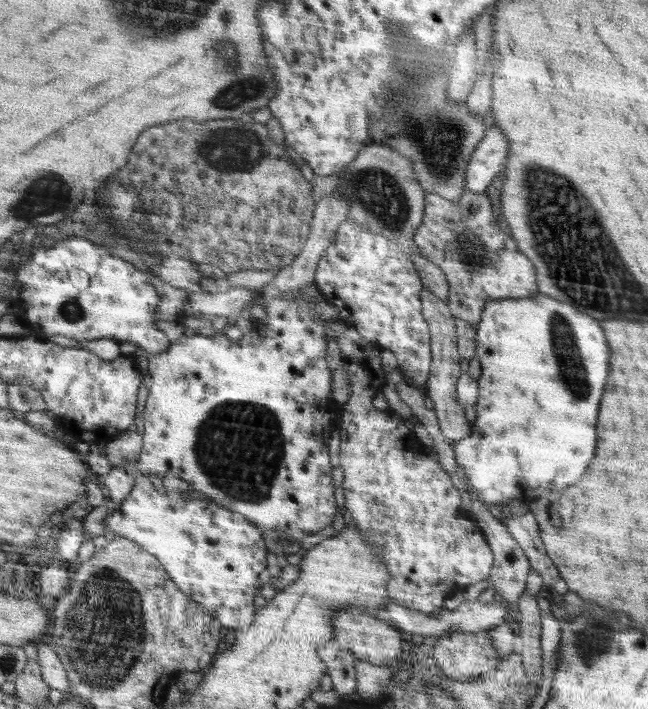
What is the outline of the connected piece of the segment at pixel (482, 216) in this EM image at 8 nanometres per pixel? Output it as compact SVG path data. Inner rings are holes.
M466 190L456 201L425 193L424 200L424 218L413 240L420 255L445 274L449 282L447 303L455 316L475 326L490 301L524 298L538 292L532 262L518 252L514 239L498 227L486 193Z

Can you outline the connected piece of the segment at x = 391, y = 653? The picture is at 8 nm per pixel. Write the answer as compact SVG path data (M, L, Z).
M357 608L338 610L331 619L335 641L344 649L349 649L360 661L368 661L375 665L387 665L402 654L402 638L400 632L392 628L392 624L381 617L373 618L364 610Z

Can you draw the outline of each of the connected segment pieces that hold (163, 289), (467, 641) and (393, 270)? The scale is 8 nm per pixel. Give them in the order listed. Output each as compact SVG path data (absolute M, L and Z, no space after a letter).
M152 278L154 288L160 295L156 310L156 318L160 320L183 320L182 312L188 305L188 292L184 288L170 286L160 278Z
M487 630L437 635L432 659L447 676L462 681L489 673L498 664Z
M346 219L337 229L326 252L322 254L315 282L324 300L328 300L338 310L338 320L356 329L368 342L390 350L398 362L403 380L414 387L425 388L429 380L431 365L430 333L427 322L421 313L420 291L424 284L420 273L408 255L404 255L400 244L394 239L373 233L360 226L356 221Z

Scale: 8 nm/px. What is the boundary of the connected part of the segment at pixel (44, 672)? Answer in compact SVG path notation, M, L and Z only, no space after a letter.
M35 643L38 651L38 659L40 665L41 677L50 688L56 688L61 692L70 692L71 686L68 682L63 664L60 662L56 651L52 646L46 643Z

